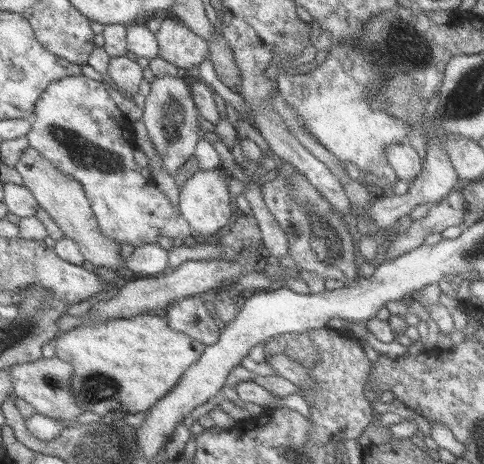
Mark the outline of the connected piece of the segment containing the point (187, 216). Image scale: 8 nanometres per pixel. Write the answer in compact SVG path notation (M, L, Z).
M216 168L212 170L199 170L195 172L186 184L180 189L178 211L180 215L186 220L186 223L192 229L192 234L201 238L209 238L210 236L217 235L220 229L230 223L232 218L232 202L230 202L229 183L225 171L222 168Z

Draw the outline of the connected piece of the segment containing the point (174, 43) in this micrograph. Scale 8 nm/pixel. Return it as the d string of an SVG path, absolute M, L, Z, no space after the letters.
M167 17L162 20L155 37L159 48L158 57L178 67L181 72L208 63L208 43L182 23Z

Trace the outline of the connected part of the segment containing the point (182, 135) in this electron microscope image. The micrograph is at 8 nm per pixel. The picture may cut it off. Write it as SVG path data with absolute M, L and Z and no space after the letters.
M181 75L156 77L150 83L150 93L145 97L142 110L144 118L141 121L146 126L148 136L160 154L164 168L173 176L178 168L193 156L200 140L198 136L200 116L192 99L191 88L186 86Z

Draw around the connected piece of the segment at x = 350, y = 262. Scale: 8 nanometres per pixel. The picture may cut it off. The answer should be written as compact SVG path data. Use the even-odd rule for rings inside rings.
M281 159L280 162L282 166L276 167L280 175L262 185L262 200L288 238L288 256L294 259L297 271L314 272L325 281L339 280L345 284L356 281L359 279L359 267L354 256L354 241L344 220L334 214L332 206L306 177L287 162Z

